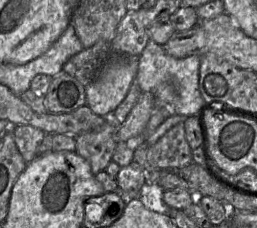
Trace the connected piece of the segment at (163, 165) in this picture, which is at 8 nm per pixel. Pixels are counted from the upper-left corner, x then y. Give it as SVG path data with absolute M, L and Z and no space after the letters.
M184 122L173 126L153 146L149 146L147 160L154 169L180 169L194 162Z

